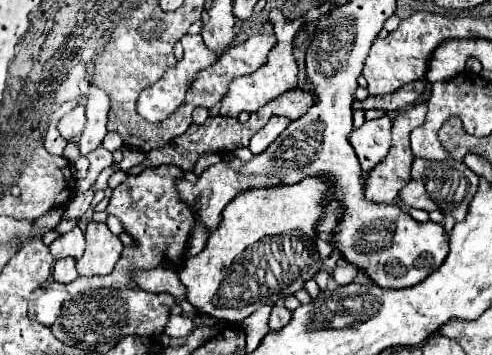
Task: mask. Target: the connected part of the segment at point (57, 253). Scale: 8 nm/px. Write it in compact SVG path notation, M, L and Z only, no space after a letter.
M75 228L59 238L53 240L53 244L49 246L51 254L55 260L59 258L65 258L65 256L71 256L71 258L79 258L79 254L75 254Z

